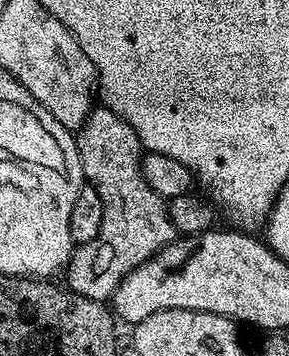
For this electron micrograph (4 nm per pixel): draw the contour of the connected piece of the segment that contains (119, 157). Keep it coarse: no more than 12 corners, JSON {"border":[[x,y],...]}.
{"border":[[107,107],[77,132],[105,217],[65,283],[107,301],[177,232],[143,142]]}

